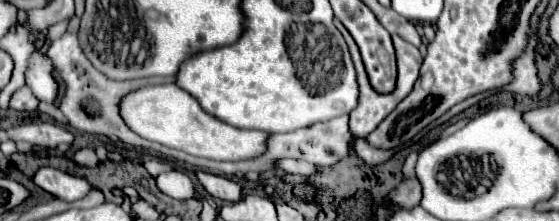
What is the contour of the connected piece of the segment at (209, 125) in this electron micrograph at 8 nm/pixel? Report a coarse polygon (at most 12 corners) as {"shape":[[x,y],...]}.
{"shape":[[174,83],[122,95],[142,139],[214,161],[260,155],[268,133],[208,115]]}

